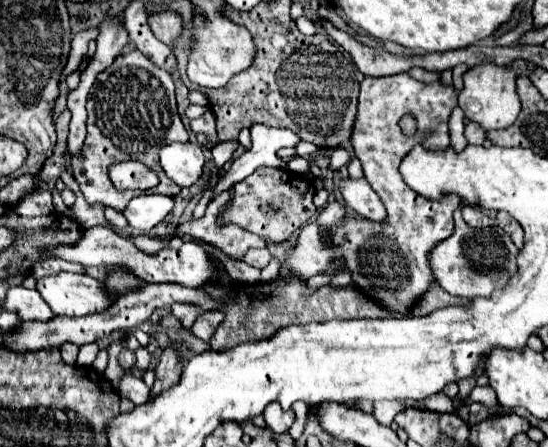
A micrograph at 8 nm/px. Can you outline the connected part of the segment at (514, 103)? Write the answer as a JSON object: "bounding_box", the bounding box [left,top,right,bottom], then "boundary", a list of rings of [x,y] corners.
{"bounding_box":[459,61,521,131],"boundary":[[[485,61],[481,65],[471,67],[463,75],[465,87],[459,93],[459,107],[463,109],[469,121],[479,123],[485,131],[505,129],[513,125],[521,111],[521,101],[517,97],[517,73],[513,65],[497,65],[493,61]]]}

